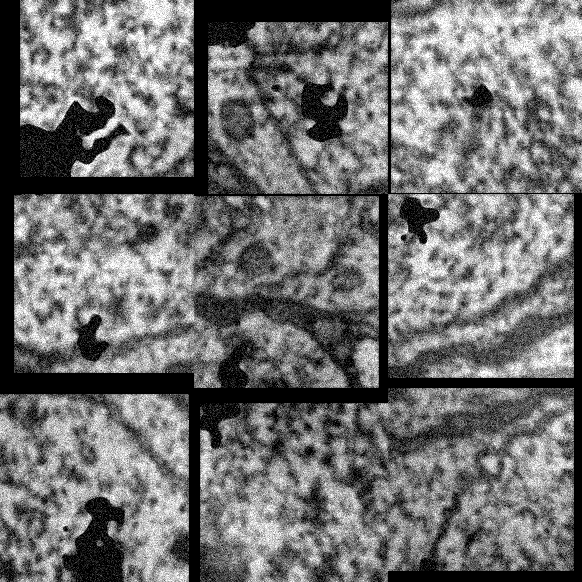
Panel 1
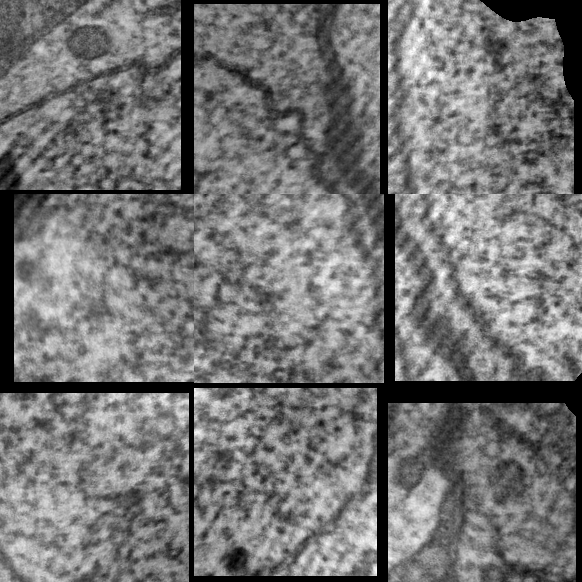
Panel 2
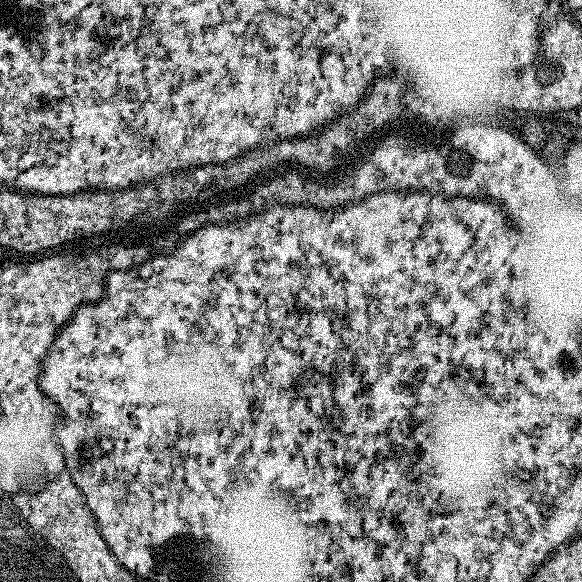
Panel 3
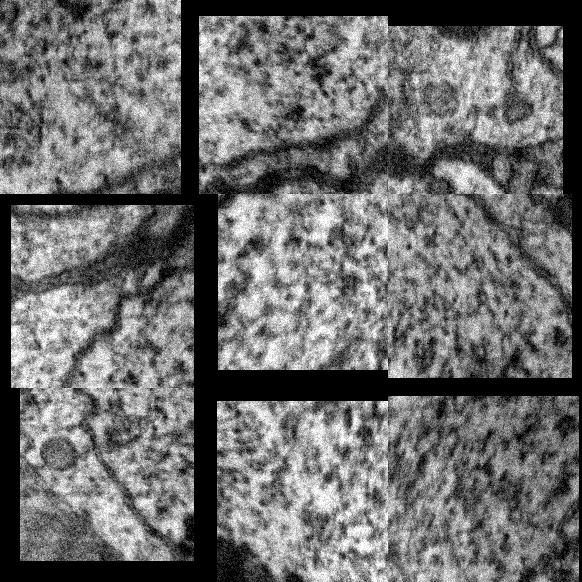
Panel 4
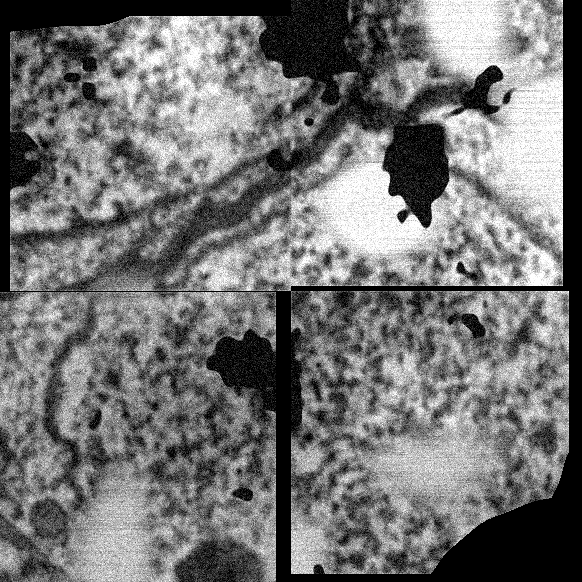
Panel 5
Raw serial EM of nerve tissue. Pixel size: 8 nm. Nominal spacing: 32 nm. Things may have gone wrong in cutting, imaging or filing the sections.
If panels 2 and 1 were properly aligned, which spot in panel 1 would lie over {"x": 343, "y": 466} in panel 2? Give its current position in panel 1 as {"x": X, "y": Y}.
{"x": 83, "y": 431}

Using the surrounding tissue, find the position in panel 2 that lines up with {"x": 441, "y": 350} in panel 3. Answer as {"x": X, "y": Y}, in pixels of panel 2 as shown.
{"x": 240, "y": 441}

